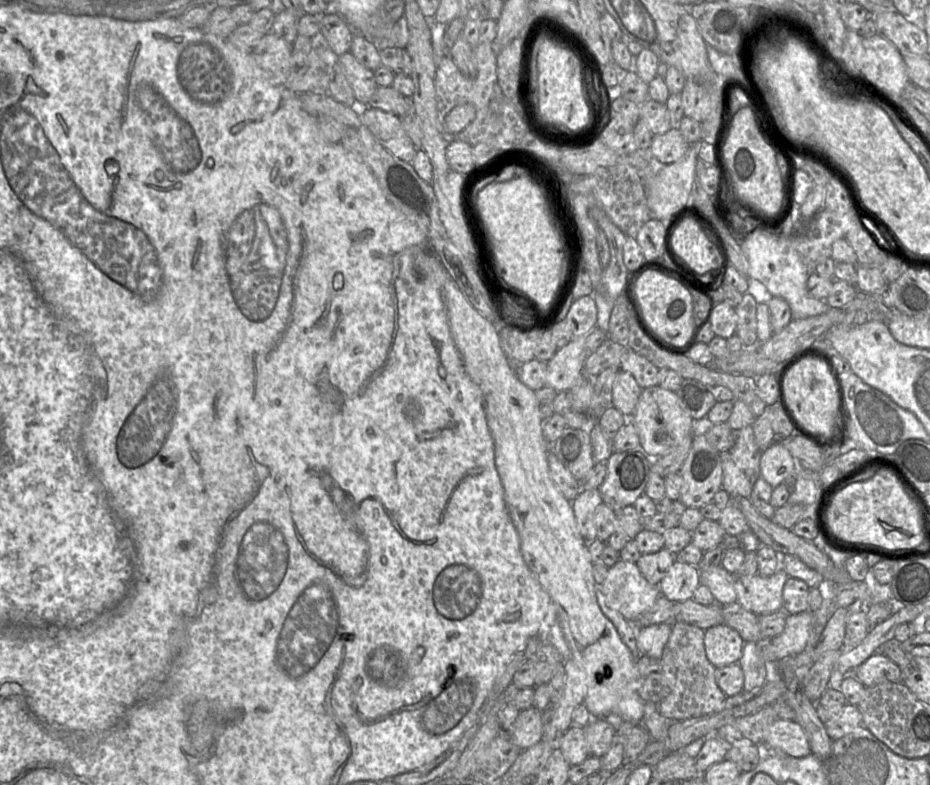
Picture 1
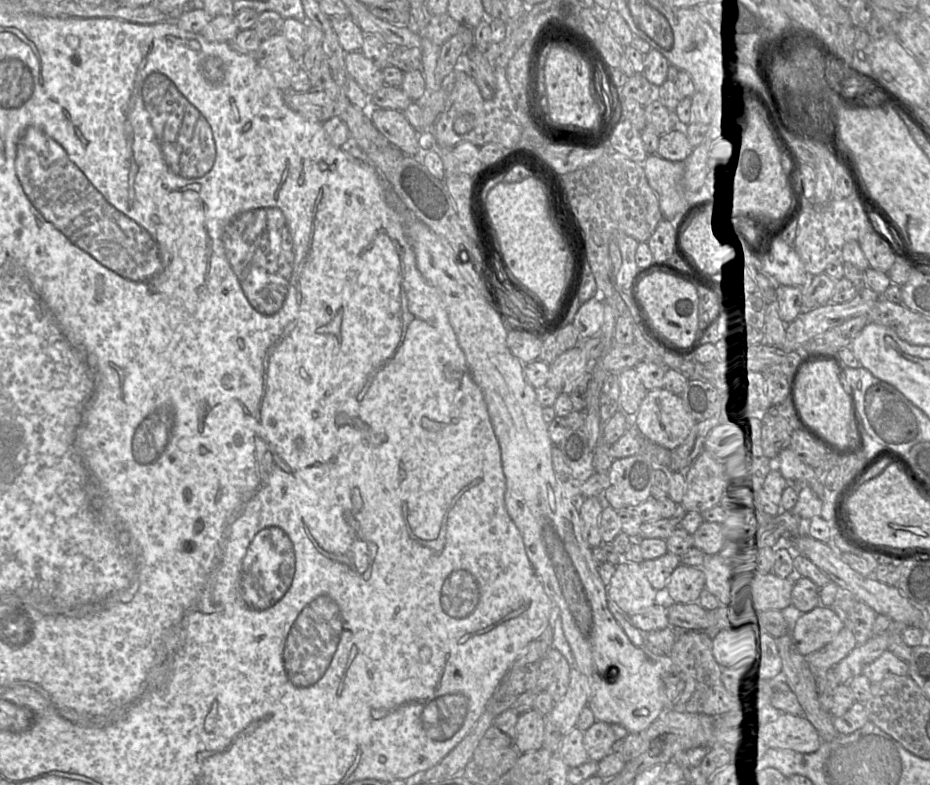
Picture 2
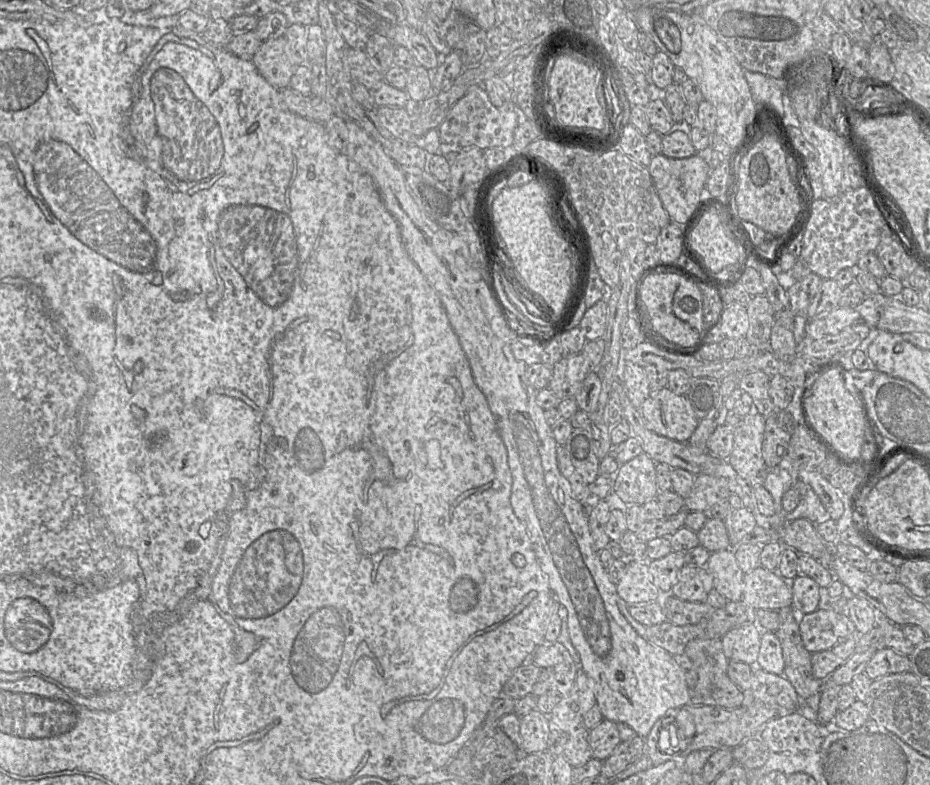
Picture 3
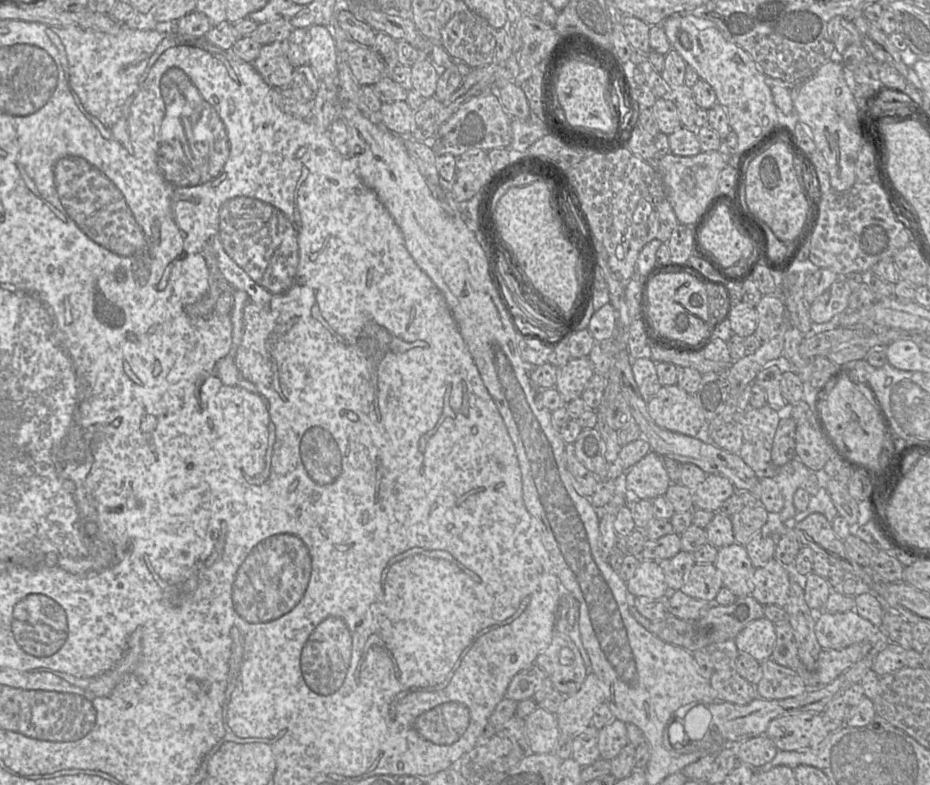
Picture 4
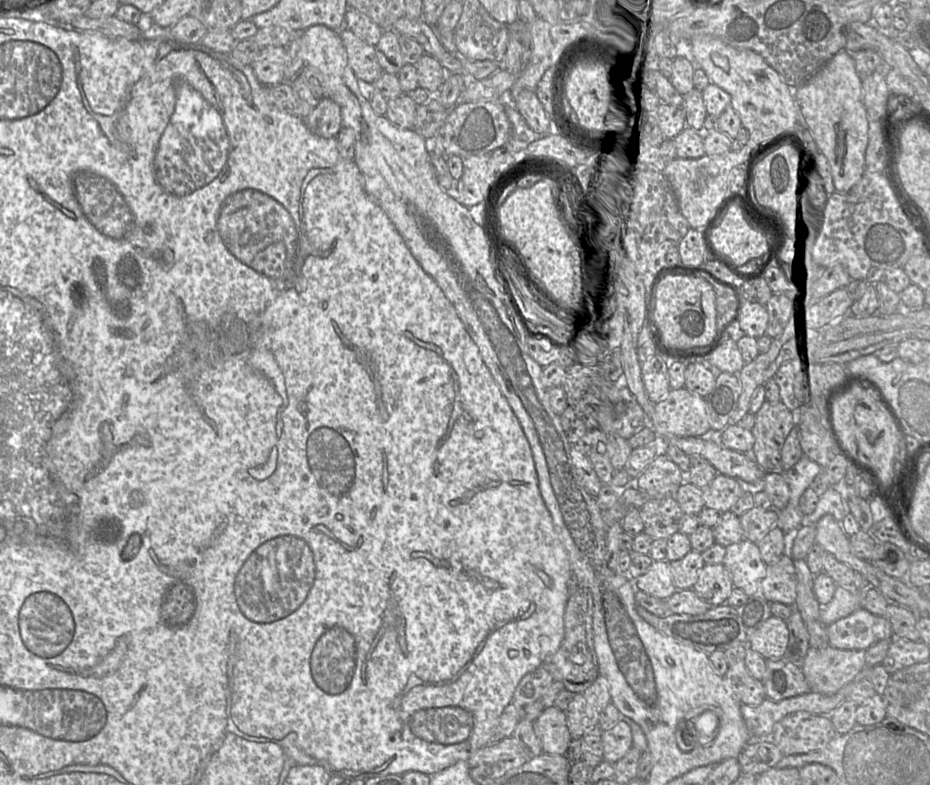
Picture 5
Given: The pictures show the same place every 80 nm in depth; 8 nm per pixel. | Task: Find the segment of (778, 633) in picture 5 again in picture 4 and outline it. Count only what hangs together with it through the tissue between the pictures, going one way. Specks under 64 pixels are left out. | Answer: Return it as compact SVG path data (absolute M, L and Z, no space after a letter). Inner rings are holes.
M765 616L748 624L735 638L740 653L747 653L759 662L771 659L776 642L775 624Z

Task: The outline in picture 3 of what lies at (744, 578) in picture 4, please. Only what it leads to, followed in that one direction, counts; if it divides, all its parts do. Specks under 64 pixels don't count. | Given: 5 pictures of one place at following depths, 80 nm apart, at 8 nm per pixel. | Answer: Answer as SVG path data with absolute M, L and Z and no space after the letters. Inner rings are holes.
M733 548L711 553L707 569L713 576L714 589L728 601L743 597L744 572L739 567Z

